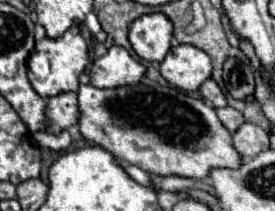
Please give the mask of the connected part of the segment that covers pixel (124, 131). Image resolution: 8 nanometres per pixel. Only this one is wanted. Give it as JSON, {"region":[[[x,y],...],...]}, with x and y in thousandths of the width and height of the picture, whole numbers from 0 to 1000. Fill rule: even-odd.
{"region":[[[538,393],[422,422],[298,403],[284,422],[291,630],[553,829],[655,829],[698,848],[756,839],[771,791],[873,791],[873,735],[844,697],[844,630],[800,583],[785,517],[691,460],[640,412],[560,412]]]}

